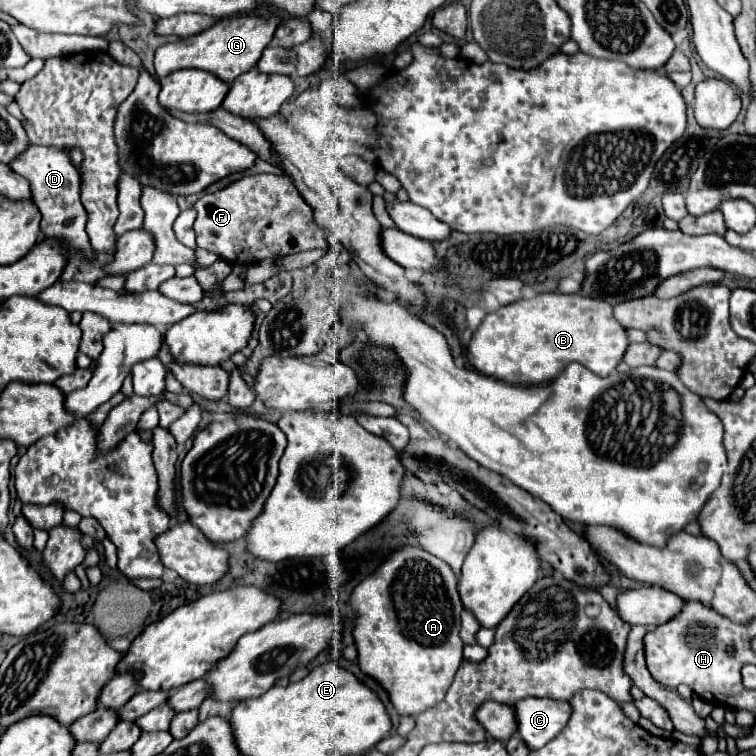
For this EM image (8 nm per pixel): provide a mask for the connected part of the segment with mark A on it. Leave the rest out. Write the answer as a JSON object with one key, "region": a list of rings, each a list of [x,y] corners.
{"region":[[[402,544],[394,548],[394,552],[390,552],[390,556],[386,556],[386,560],[352,590],[348,604],[356,612],[352,636],[358,648],[358,664],[362,672],[376,678],[388,690],[394,708],[402,716],[416,716],[418,712],[424,712],[444,700],[446,690],[462,662],[464,646],[458,636],[462,600],[452,568],[418,546]]]}

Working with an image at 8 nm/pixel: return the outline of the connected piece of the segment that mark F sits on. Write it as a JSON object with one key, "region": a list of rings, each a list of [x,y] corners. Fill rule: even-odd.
{"region":[[[288,174],[244,176],[218,192],[204,194],[194,204],[194,208],[198,212],[198,218],[194,222],[198,246],[222,256],[224,260],[228,260],[232,264],[252,264],[252,262],[258,262],[258,260],[264,260],[264,258],[270,258],[276,254],[286,256],[286,254],[296,254],[296,252],[304,252],[304,250],[312,250],[312,248],[328,248],[326,230],[314,222],[312,208],[306,204],[306,200],[302,198],[302,194],[298,192],[298,188],[294,186],[294,182],[290,180]]]}

